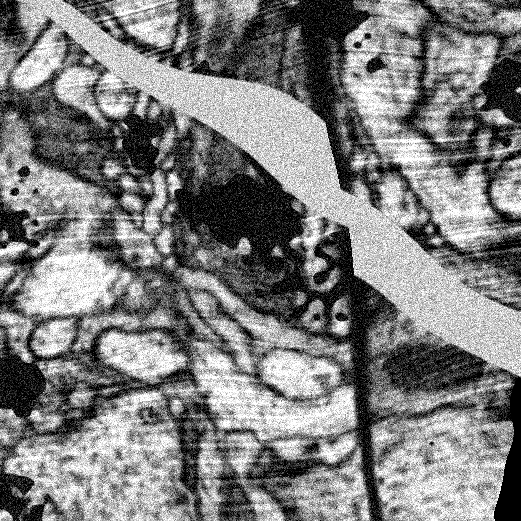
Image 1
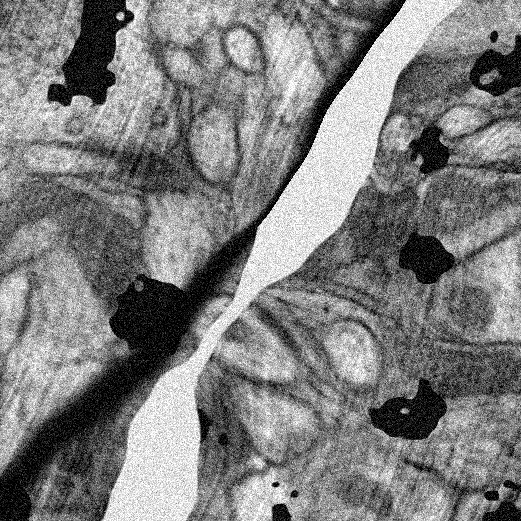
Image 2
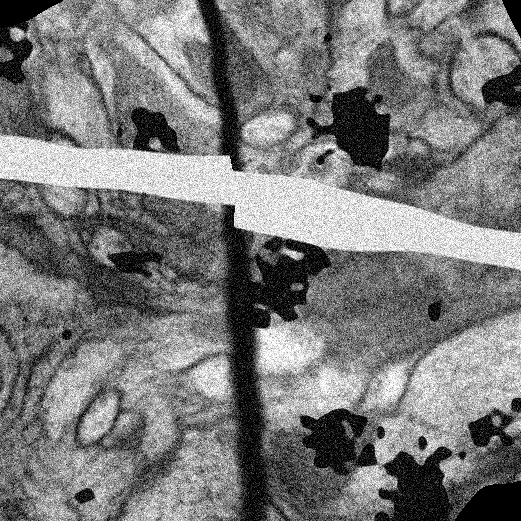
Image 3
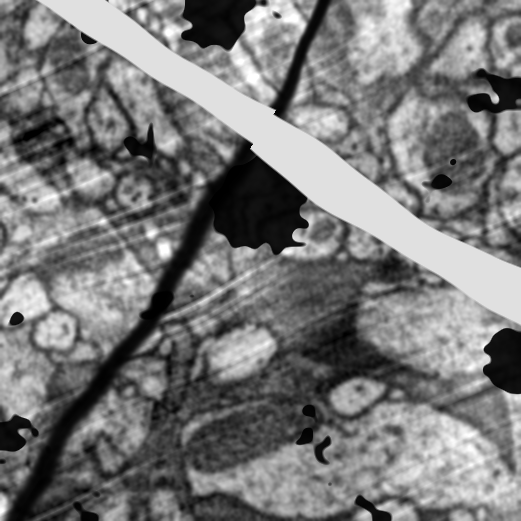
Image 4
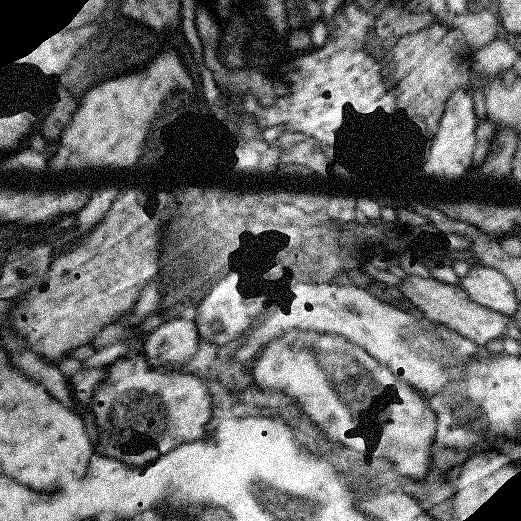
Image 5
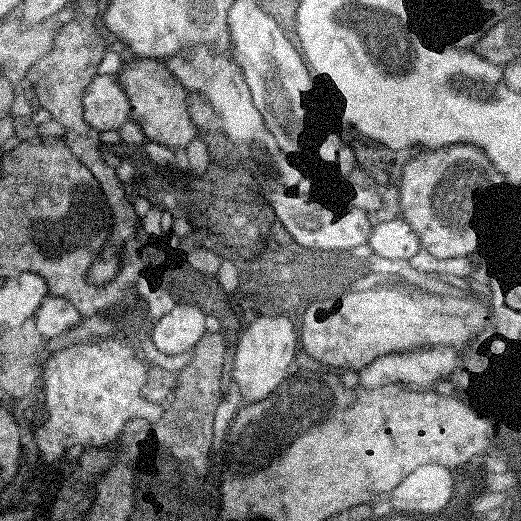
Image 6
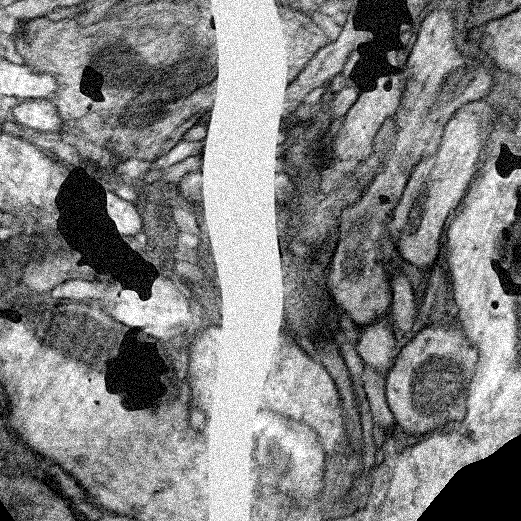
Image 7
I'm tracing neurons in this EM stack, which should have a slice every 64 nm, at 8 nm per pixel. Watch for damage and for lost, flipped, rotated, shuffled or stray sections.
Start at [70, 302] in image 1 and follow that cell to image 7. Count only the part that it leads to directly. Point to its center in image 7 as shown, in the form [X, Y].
[6, 79]

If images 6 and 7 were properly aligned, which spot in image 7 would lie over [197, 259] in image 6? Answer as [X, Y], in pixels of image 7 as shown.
[178, 205]

